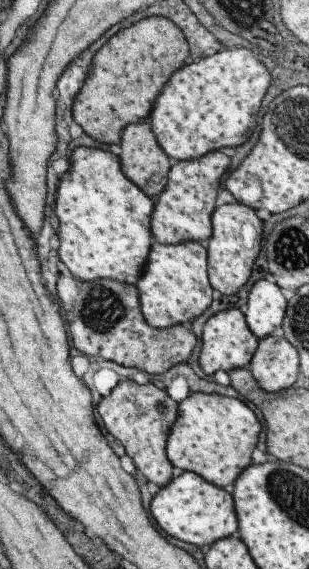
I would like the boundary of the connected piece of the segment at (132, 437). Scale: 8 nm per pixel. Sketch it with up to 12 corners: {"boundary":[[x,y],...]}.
{"boundary":[[121,378],[97,406],[139,472],[173,480],[166,448],[178,404]]}

